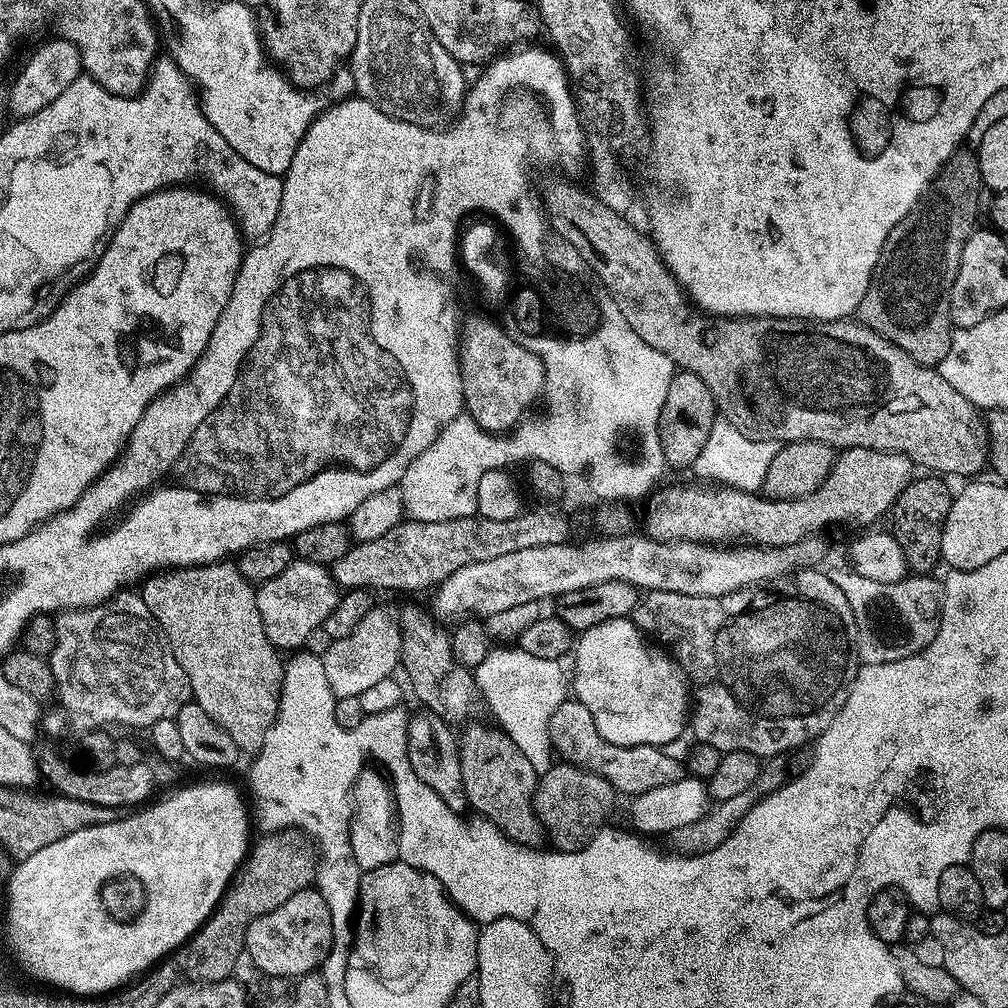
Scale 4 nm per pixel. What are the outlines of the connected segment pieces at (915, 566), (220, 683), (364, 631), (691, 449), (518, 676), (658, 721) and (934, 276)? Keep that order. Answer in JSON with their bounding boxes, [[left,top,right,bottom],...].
[[890,474,954,574],[142,562,285,753],[322,606,400,700],[658,371,718,469],[472,646,570,771],[570,619,689,746],[858,151,982,365]]

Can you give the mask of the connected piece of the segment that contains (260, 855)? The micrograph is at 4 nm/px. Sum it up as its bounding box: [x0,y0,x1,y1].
[187,828,318,980]

